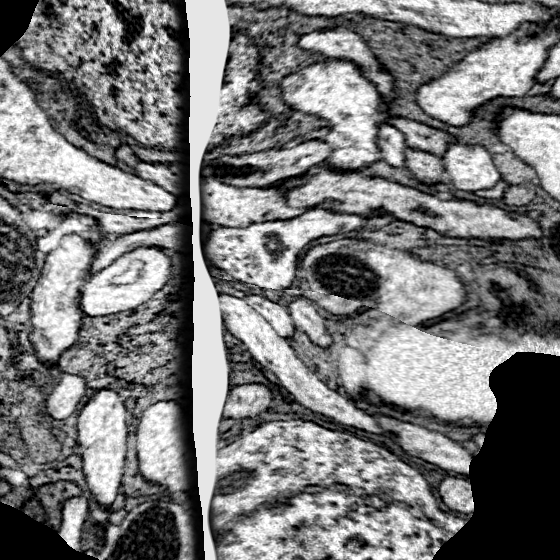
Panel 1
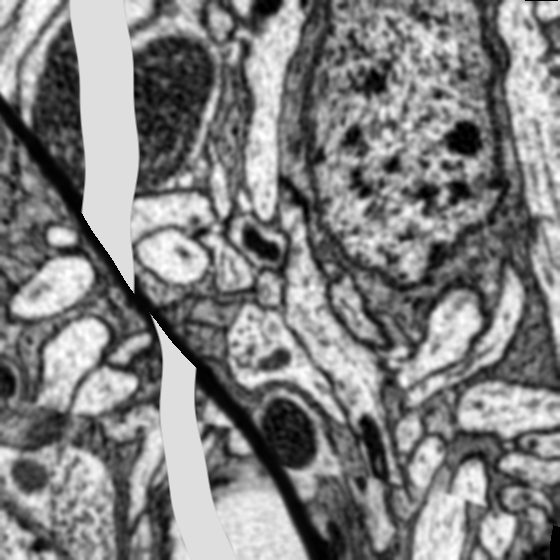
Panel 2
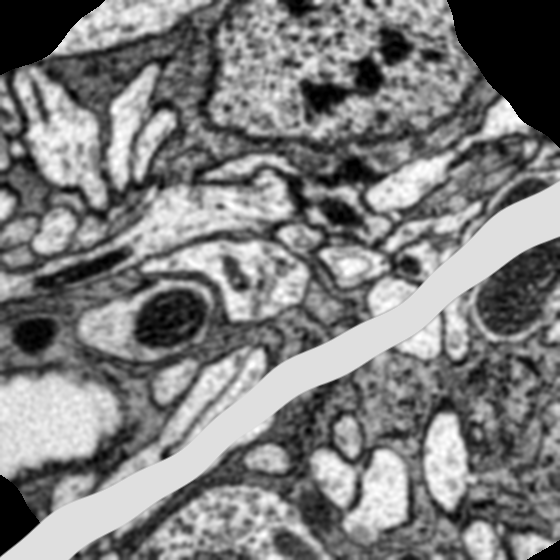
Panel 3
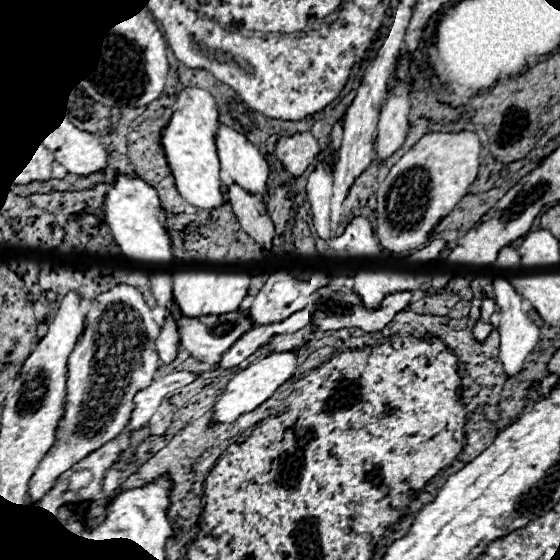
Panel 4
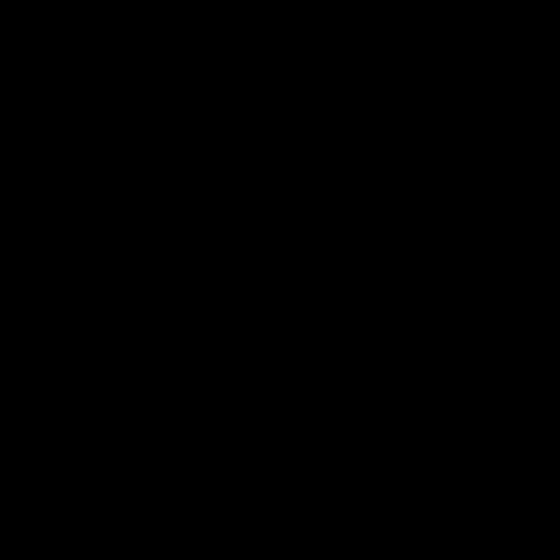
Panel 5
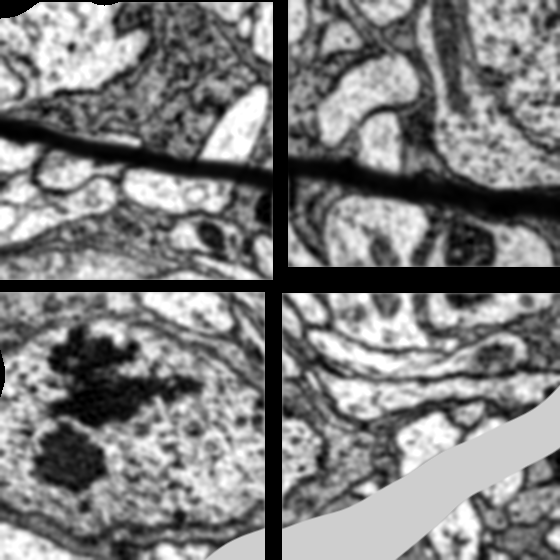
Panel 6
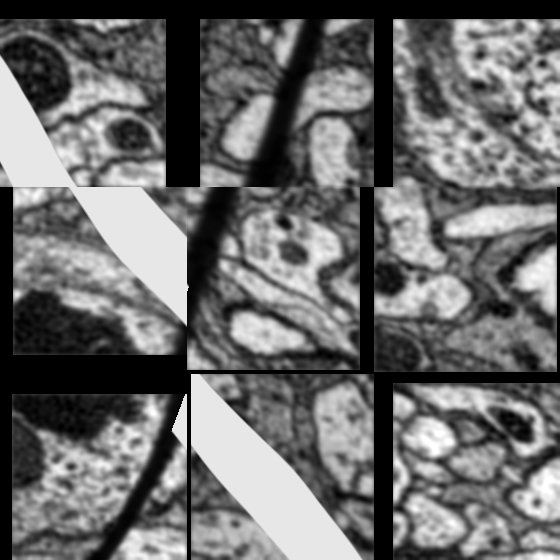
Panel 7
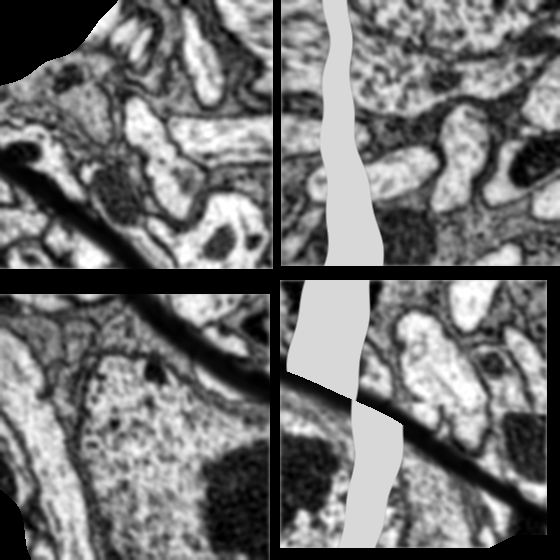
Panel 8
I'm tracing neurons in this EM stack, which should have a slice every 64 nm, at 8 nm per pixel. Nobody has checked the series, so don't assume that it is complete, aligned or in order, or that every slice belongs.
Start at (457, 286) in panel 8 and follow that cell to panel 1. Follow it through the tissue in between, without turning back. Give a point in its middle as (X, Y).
(103, 437)

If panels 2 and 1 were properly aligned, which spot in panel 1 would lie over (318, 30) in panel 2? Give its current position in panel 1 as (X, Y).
(49, 91)

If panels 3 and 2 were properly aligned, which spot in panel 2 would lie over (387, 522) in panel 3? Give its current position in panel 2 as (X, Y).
(54, 374)

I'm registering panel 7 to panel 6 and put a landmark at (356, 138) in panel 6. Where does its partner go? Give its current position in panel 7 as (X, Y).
(305, 130)

